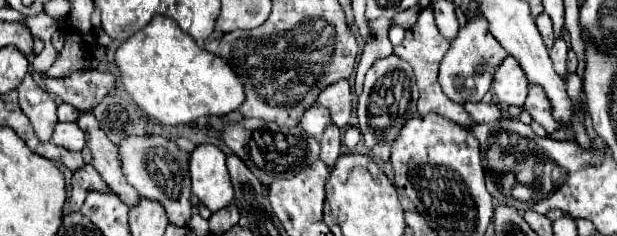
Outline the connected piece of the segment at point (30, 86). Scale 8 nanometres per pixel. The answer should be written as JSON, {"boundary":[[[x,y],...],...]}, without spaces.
{"boundary":[[[28,74],[22,82],[22,86],[18,88],[20,94],[20,106],[24,110],[24,114],[28,116],[30,124],[34,126],[36,138],[40,142],[50,142],[54,126],[56,126],[56,102],[52,100],[52,96],[42,90],[34,78]]]}

